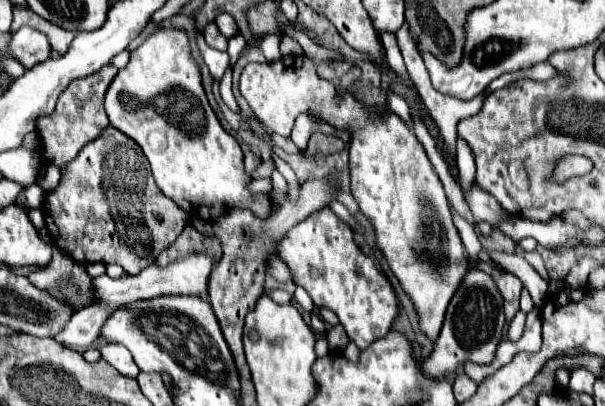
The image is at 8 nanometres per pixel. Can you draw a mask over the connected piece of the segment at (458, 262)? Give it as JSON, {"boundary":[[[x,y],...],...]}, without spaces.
{"boundary":[[[283,57],[274,62],[248,63],[244,67],[239,80],[242,97],[252,107],[254,115],[260,119],[264,127],[270,131],[290,137],[294,121],[300,113],[316,113],[316,117],[324,123],[330,123],[336,129],[346,129],[350,133],[350,171],[352,171],[352,195],[358,201],[362,213],[372,221],[376,231],[376,241],[396,279],[400,281],[404,293],[410,297],[414,311],[418,315],[418,327],[428,339],[436,339],[444,321],[446,307],[458,289],[462,277],[468,271],[466,249],[460,241],[460,235],[452,223],[450,205],[444,193],[444,187],[432,169],[430,159],[426,157],[424,147],[412,133],[412,129],[392,111],[388,109],[370,109],[354,95],[344,93],[338,95],[338,89],[332,81],[326,81],[314,69],[314,63],[304,61],[300,57]]]}

